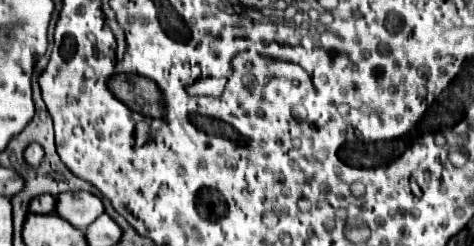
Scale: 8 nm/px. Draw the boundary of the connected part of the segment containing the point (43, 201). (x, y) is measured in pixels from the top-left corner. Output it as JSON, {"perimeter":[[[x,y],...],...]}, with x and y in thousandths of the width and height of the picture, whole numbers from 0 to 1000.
{"perimeter":[[[84,793],[84,801],[68,809],[68,825],[63,825],[68,866],[97,874],[97,866],[114,866],[114,850],[118,850],[118,809],[110,793]]]}

